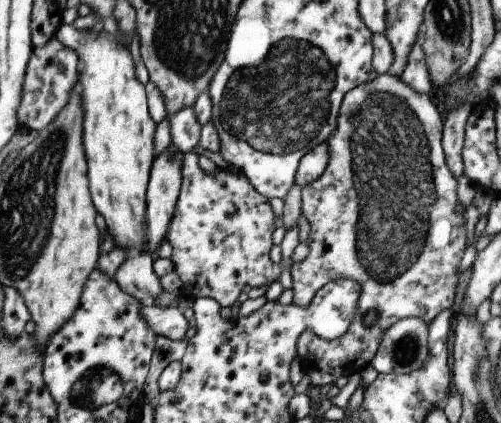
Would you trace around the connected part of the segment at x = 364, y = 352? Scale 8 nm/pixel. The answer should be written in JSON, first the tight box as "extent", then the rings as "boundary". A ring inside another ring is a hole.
{"extent":[292,73,468,390],"boundary":[[[388,73],[378,74],[373,81],[363,83],[346,93],[343,97],[337,119],[336,129],[327,139],[330,159],[325,172],[318,180],[313,181],[301,189],[301,198],[303,201],[302,215],[308,219],[311,225],[308,238],[311,252],[304,261],[292,263],[293,303],[296,305],[308,307],[314,299],[315,293],[318,293],[318,290],[322,289],[323,285],[331,281],[338,282],[340,277],[356,282],[359,284],[359,289],[361,290],[355,314],[344,335],[333,340],[325,340],[311,326],[305,332],[302,332],[302,335],[297,341],[297,355],[299,356],[299,362],[304,375],[306,374],[310,377],[310,387],[318,386],[323,390],[335,384],[336,380],[340,379],[340,377],[346,376],[349,378],[354,373],[360,374],[364,367],[371,365],[371,361],[376,355],[384,332],[391,325],[394,325],[394,322],[407,317],[420,317],[420,319],[423,319],[429,324],[443,309],[450,309],[450,306],[454,303],[454,295],[456,295],[454,289],[456,283],[458,283],[461,259],[467,248],[466,245],[468,245],[468,235],[464,228],[464,221],[466,221],[464,218],[465,207],[458,200],[458,191],[456,190],[458,180],[453,174],[453,171],[447,166],[445,151],[441,144],[444,121],[442,121],[442,115],[440,115],[437,105],[432,102],[430,97],[416,93],[399,77],[391,76]],[[368,310],[376,310],[379,315],[379,320],[371,328],[366,327],[363,322],[364,314]]]}

